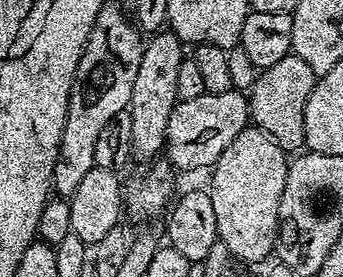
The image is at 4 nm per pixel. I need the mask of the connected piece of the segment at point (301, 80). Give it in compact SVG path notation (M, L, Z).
M296 54L285 55L276 65L261 68L256 81L250 86L248 102L250 104L249 122L257 130L275 139L279 147L302 147L306 142L304 137L304 113L306 102L312 93L316 76L308 61L304 61Z

